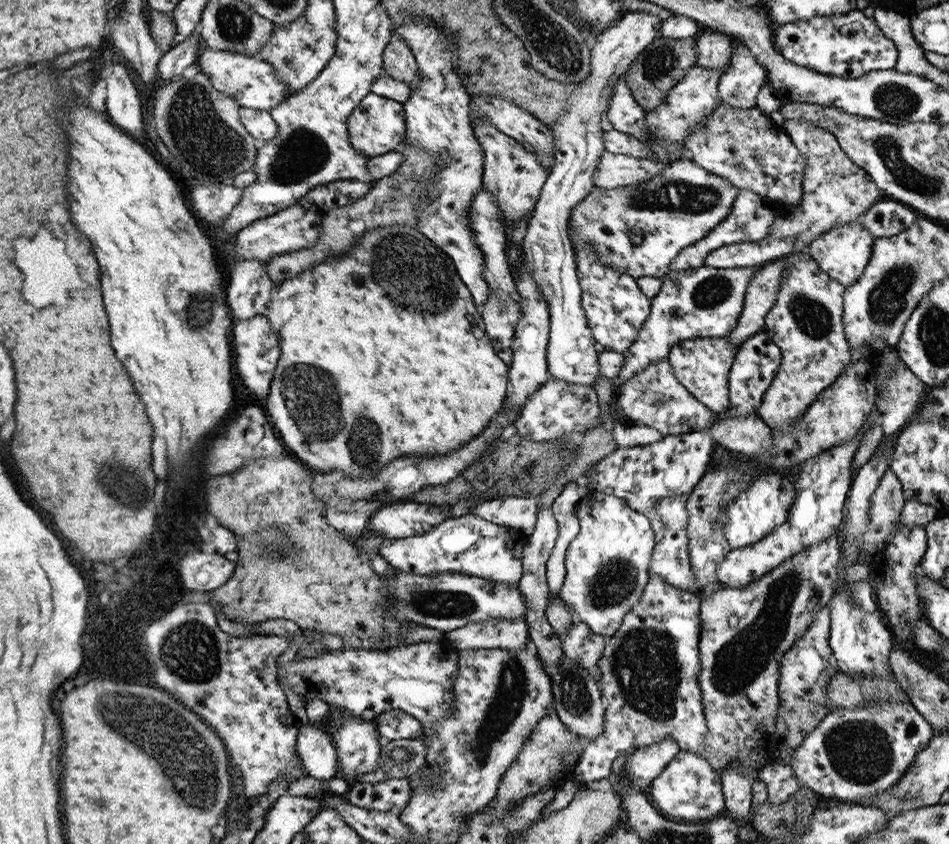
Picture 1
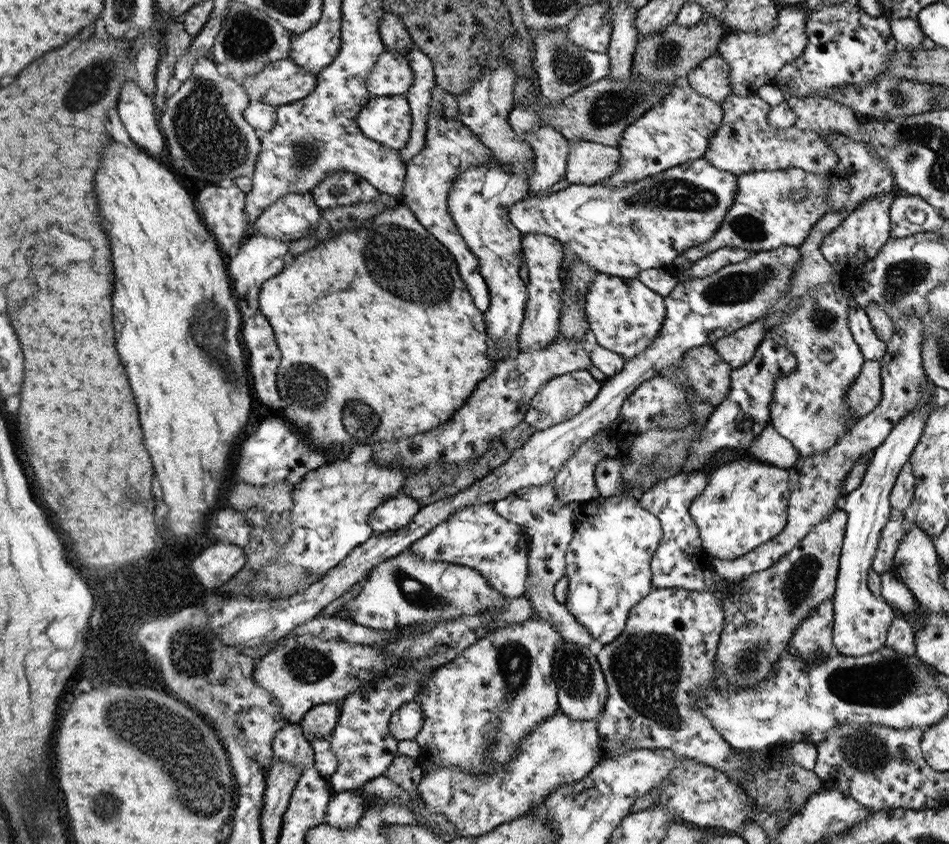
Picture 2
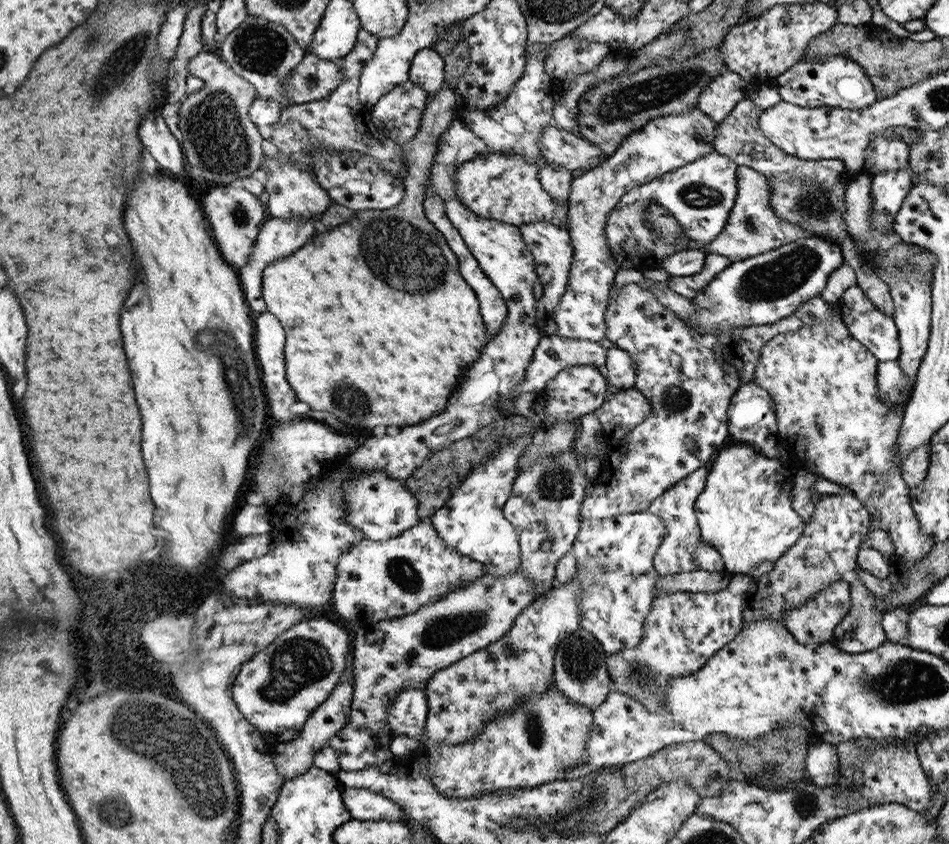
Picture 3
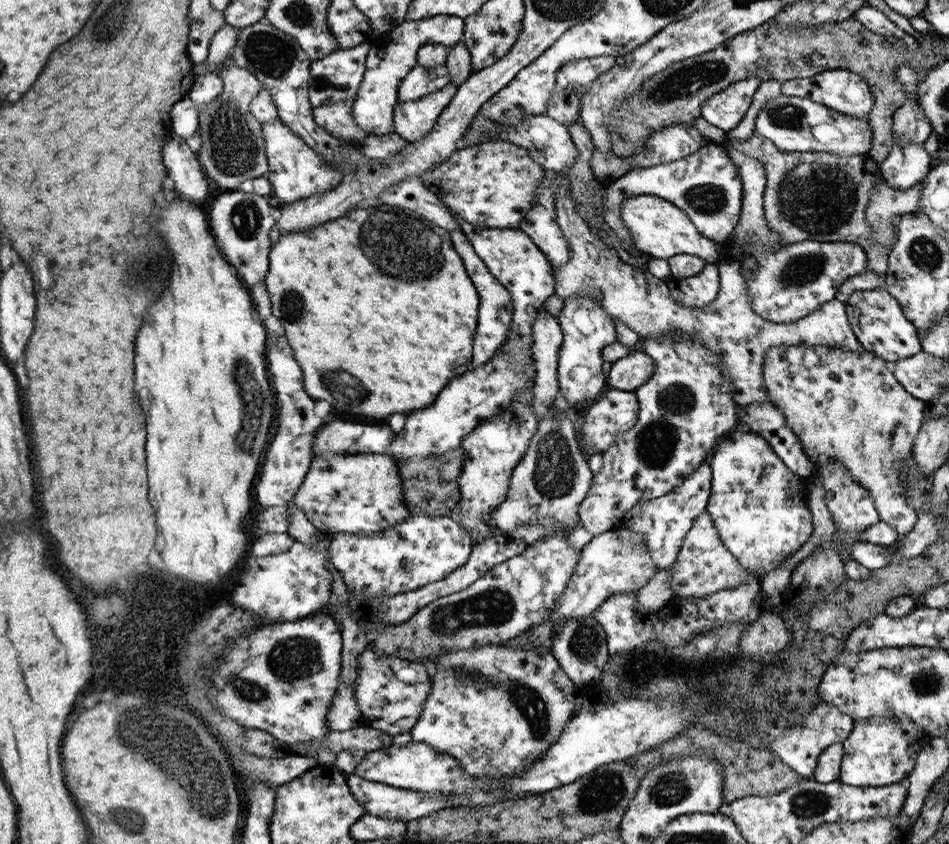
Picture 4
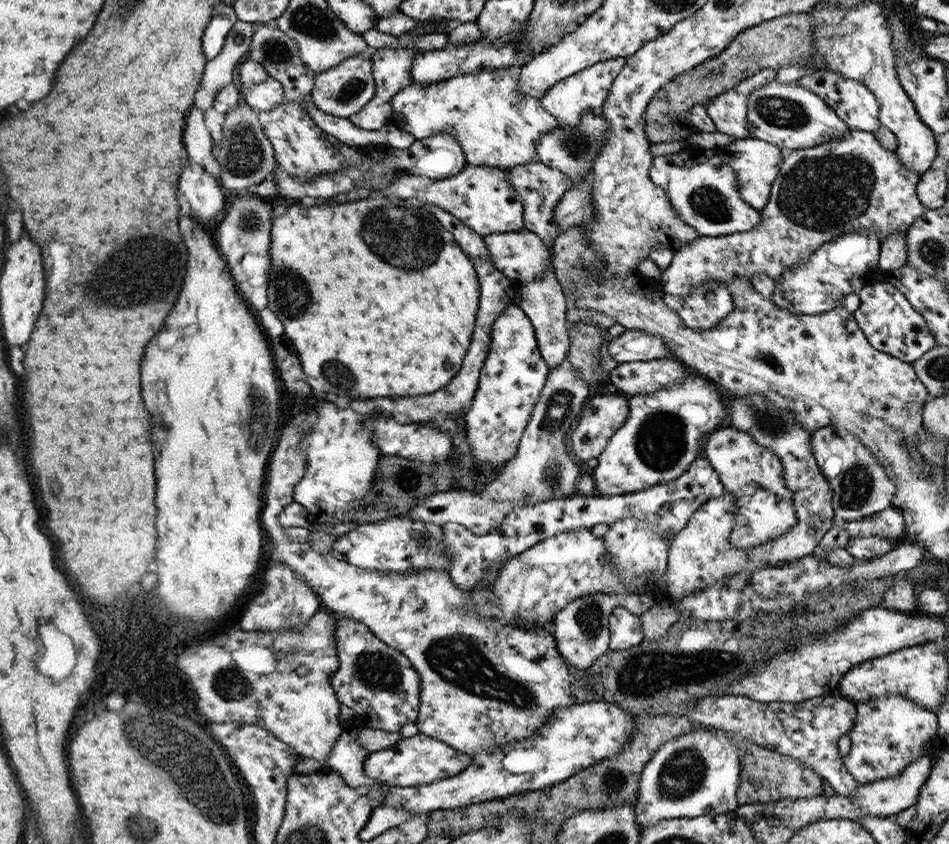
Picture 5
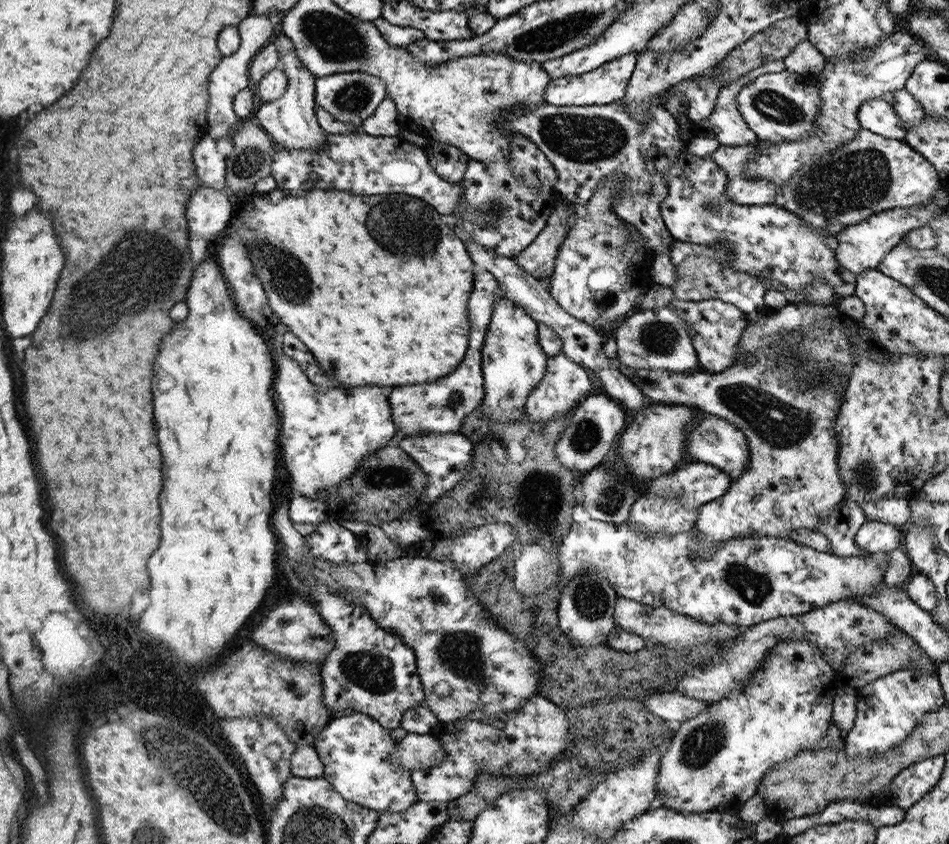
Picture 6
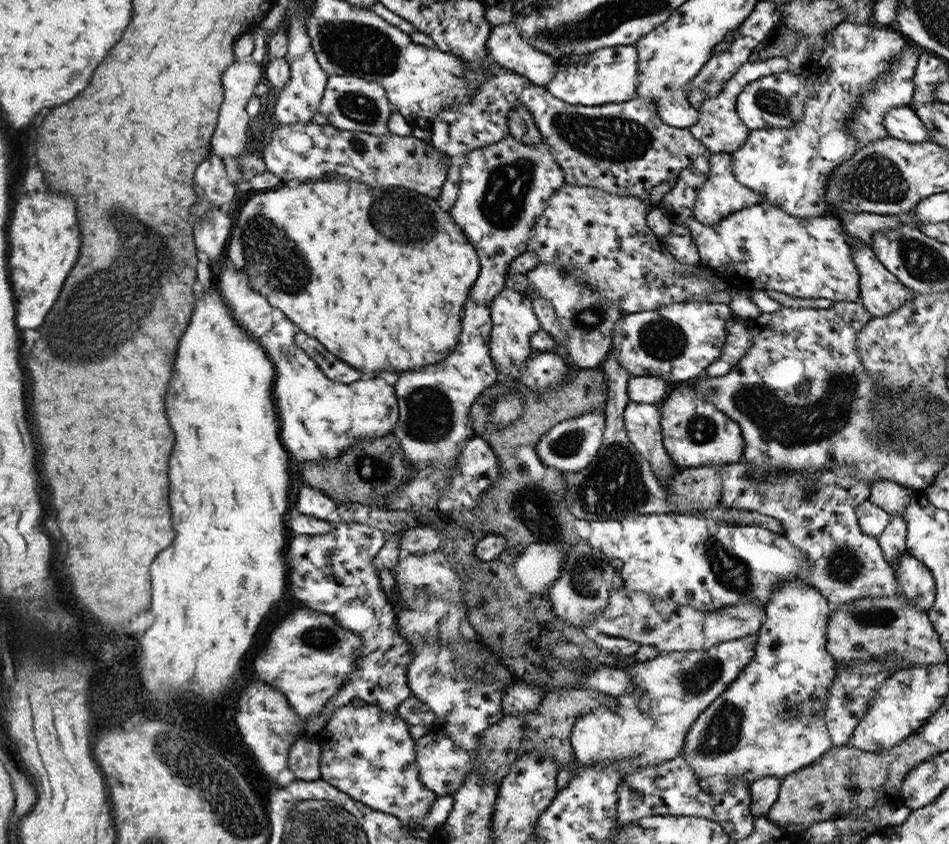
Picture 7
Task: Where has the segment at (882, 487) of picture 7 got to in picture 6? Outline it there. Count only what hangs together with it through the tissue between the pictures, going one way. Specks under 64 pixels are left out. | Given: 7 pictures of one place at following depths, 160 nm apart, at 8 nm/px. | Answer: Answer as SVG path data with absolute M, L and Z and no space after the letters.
M887 496L878 502L867 502L862 509L868 522L888 522L903 529L910 524L912 516L906 496Z

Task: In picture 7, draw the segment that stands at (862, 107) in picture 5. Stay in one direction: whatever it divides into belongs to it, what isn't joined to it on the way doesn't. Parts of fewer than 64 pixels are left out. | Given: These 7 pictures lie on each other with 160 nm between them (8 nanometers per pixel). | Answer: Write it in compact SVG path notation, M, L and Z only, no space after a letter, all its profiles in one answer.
M899 106L890 109L884 120L889 136L906 142L928 141L928 131L914 112L914 107Z

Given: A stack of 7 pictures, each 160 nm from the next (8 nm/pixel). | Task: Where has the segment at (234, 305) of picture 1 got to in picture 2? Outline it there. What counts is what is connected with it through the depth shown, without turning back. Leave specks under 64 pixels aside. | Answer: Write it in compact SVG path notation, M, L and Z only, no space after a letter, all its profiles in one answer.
M252 234L238 252L230 259L230 275L234 280L234 291L238 298L239 309L247 317L260 313L258 298L260 290L268 279L278 275L287 263L290 240L268 238L261 234Z

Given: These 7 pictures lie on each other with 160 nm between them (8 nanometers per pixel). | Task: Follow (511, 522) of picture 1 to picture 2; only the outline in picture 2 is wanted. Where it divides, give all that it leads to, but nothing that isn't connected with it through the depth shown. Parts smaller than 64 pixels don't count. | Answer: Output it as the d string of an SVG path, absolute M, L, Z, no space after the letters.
M553 482L542 486L529 486L525 489L517 490L516 493L509 494L508 497L496 501L493 506L497 513L509 519L510 522L517 523L522 531L529 538L529 576L525 587L528 599L532 602L537 614L541 618L549 619L556 627L561 638L565 642L573 642L582 646L597 646L595 638L590 631L582 626L582 623L570 614L565 604L560 603L556 597L557 582L565 576L565 568L568 564L565 561L565 554L568 553L570 542L574 534L574 517L576 516L579 501L572 501L554 509L557 502L556 491Z

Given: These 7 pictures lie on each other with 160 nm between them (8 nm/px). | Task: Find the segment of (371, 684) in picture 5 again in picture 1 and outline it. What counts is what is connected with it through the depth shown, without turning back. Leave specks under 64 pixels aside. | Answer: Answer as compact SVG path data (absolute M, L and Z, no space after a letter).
M388 710L376 718L378 731L388 741L418 739L423 736L421 722L404 710Z

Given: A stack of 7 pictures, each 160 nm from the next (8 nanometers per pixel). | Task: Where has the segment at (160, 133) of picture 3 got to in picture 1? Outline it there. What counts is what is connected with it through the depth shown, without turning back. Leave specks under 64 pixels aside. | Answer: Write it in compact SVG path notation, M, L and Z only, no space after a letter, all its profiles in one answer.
M114 64L110 66L112 71L108 78L104 78L106 84L106 113L112 122L122 125L122 130L126 130L134 136L134 132L140 136L142 134L142 102L140 94L130 80L130 74L124 66Z

